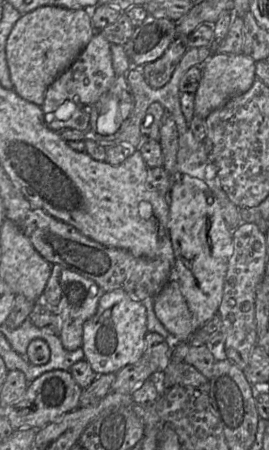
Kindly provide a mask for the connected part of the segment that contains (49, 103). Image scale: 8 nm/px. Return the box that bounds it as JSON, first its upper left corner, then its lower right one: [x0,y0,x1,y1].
[41,32,115,131]

